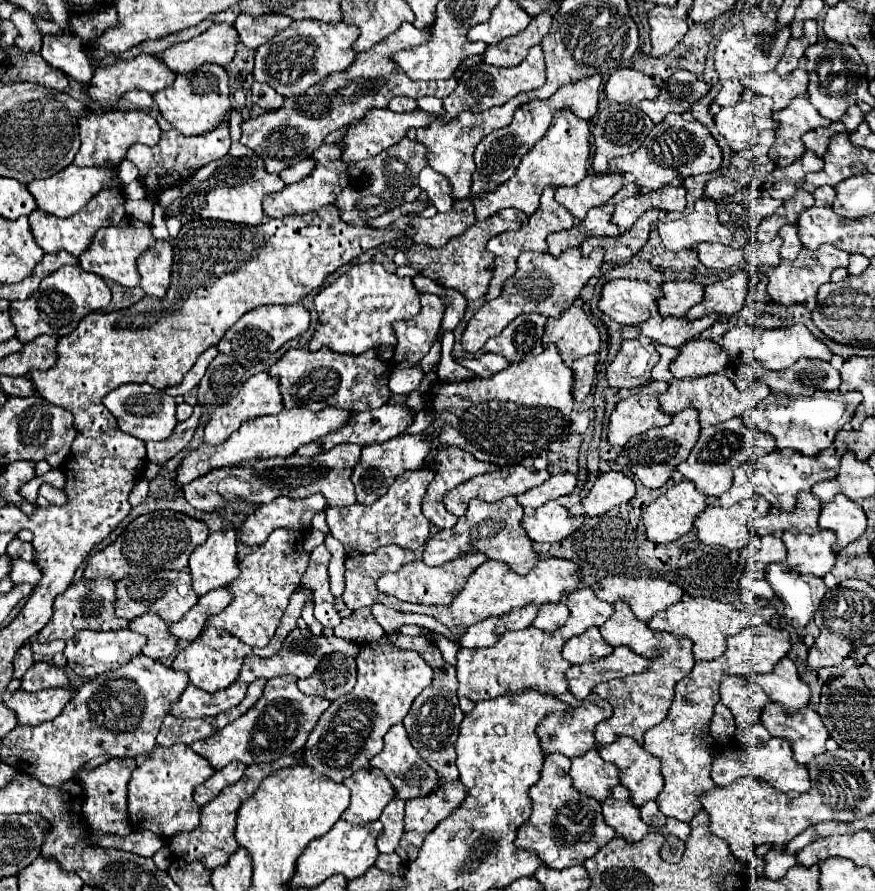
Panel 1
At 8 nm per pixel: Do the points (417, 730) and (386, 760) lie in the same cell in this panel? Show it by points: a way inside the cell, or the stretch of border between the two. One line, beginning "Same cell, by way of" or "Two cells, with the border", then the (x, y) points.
Two cells, with the border (403, 723), (407, 728), (412, 746), (418, 751), (421, 759), (424, 759), (439, 773), (439, 785)

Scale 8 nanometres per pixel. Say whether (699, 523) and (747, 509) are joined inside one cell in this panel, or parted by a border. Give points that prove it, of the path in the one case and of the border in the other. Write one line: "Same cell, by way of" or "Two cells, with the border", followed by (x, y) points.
Same cell, by way of (722, 514)

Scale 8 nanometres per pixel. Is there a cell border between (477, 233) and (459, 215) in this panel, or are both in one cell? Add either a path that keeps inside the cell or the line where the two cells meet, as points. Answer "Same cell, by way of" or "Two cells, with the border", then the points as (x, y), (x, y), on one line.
Two cells, with the border (414, 243), (425, 244), (434, 248), (444, 246), (448, 240), (459, 236), (470, 228), (477, 219)

